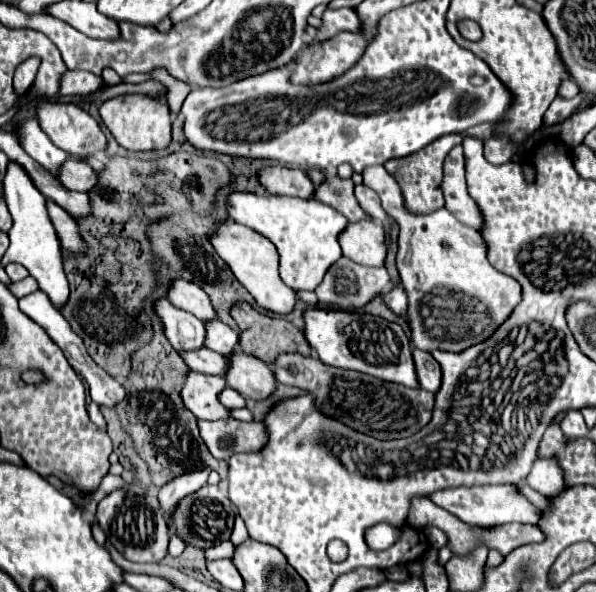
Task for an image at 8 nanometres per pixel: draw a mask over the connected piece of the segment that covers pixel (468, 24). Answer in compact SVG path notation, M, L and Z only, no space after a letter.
M464 20L459 22L458 29L464 38L471 41L477 41L482 36L482 30L476 22Z

